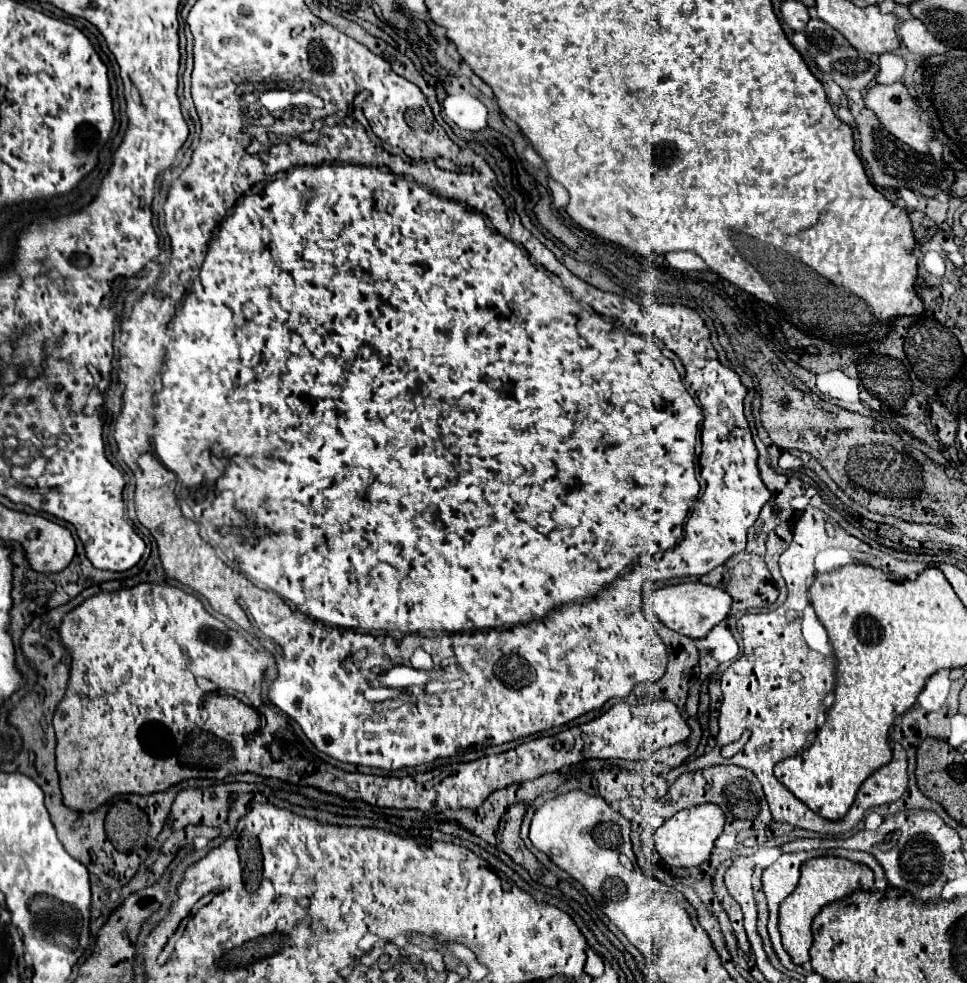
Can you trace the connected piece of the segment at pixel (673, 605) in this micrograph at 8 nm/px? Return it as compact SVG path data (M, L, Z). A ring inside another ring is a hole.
M681 582L681 584L657 588L651 596L651 604L653 604L657 618L667 628L671 628L683 636L689 636L689 638L703 638L703 636L707 636L709 630L713 630L713 626L717 626L721 620L727 618L727 612L731 608L733 600L721 588L709 586L709 584Z

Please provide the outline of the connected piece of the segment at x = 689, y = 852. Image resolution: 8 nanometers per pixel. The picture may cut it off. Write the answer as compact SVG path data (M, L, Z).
M701 804L693 806L689 810L677 812L673 818L665 820L653 834L655 848L661 854L663 862L671 868L693 868L709 860L709 854L713 850L713 842L723 832L725 816L723 810L715 804Z

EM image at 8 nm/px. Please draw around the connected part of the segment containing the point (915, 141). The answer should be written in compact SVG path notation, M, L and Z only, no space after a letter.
M895 82L891 86L881 86L875 84L867 90L867 94L863 96L863 102L869 110L873 110L879 118L879 122L901 142L905 142L907 146L911 146L915 152L925 154L927 152L927 140L931 140L933 136L933 128L925 122L921 122L921 108L915 104L915 98L909 94L907 86L903 82Z

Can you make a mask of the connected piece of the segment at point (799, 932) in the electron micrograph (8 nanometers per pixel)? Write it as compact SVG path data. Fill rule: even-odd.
M823 856L823 858L811 858L801 866L801 880L797 888L781 902L779 908L779 932L781 942L787 954L791 956L793 964L805 964L809 962L809 948L813 944L811 934L811 922L821 912L823 906L847 898L851 892L859 890L871 890L873 888L873 872L867 866L853 864L845 858L835 856Z

